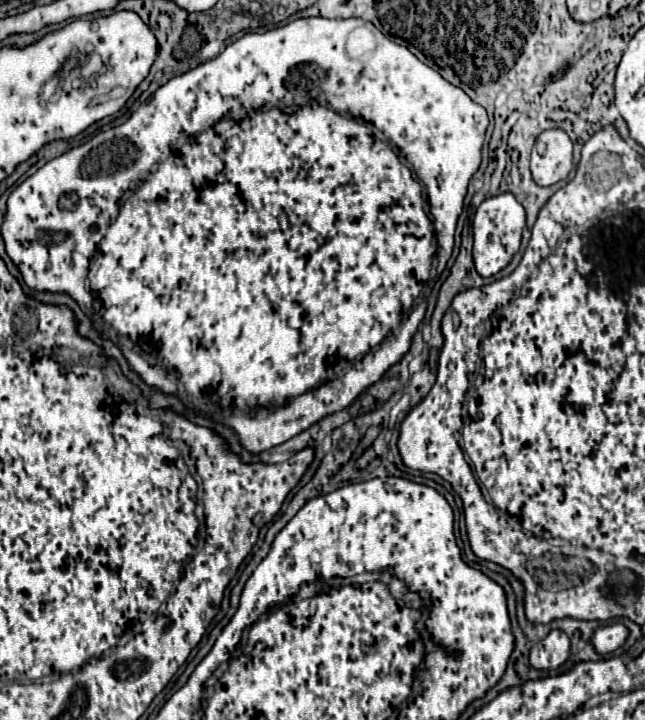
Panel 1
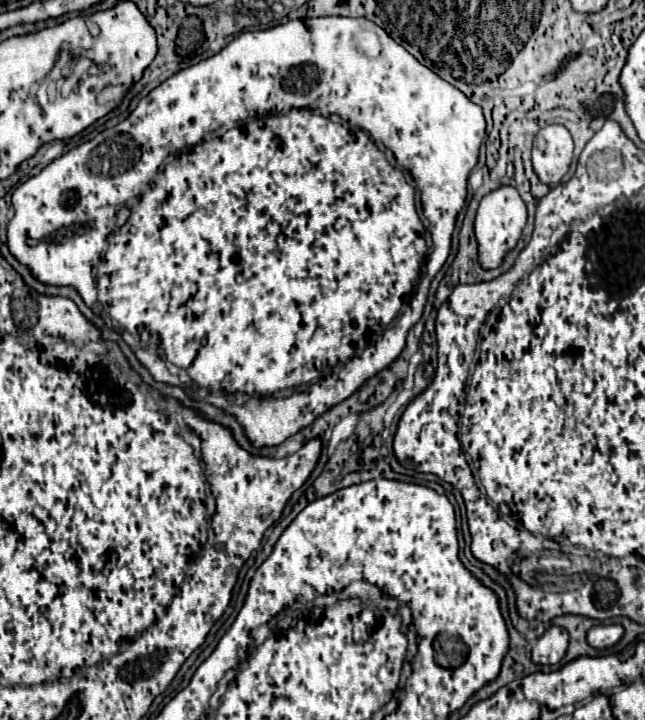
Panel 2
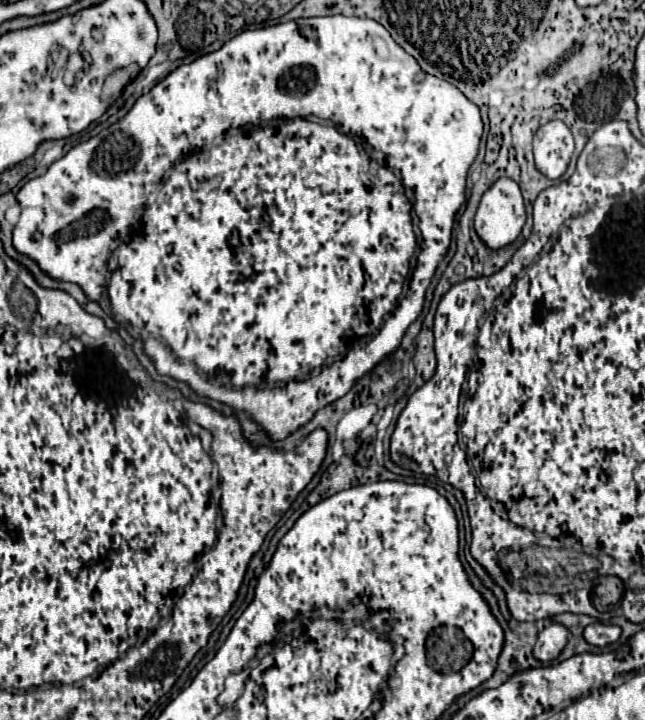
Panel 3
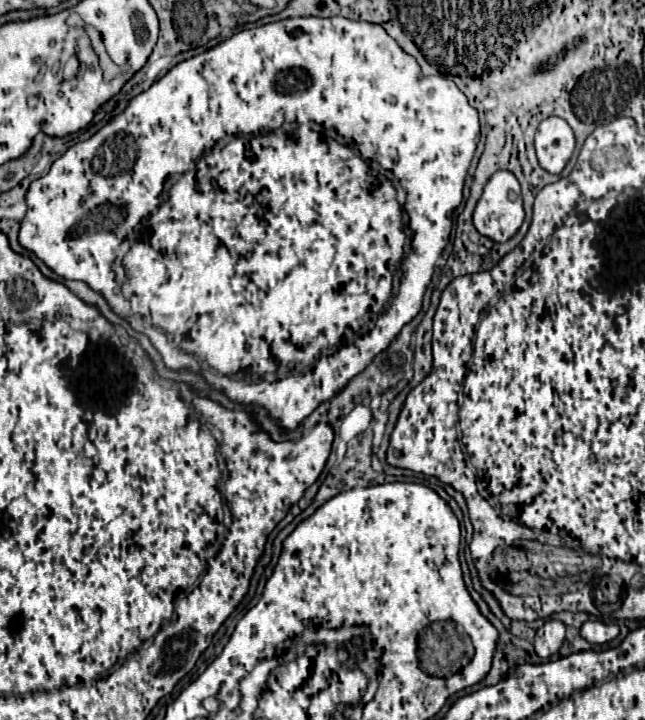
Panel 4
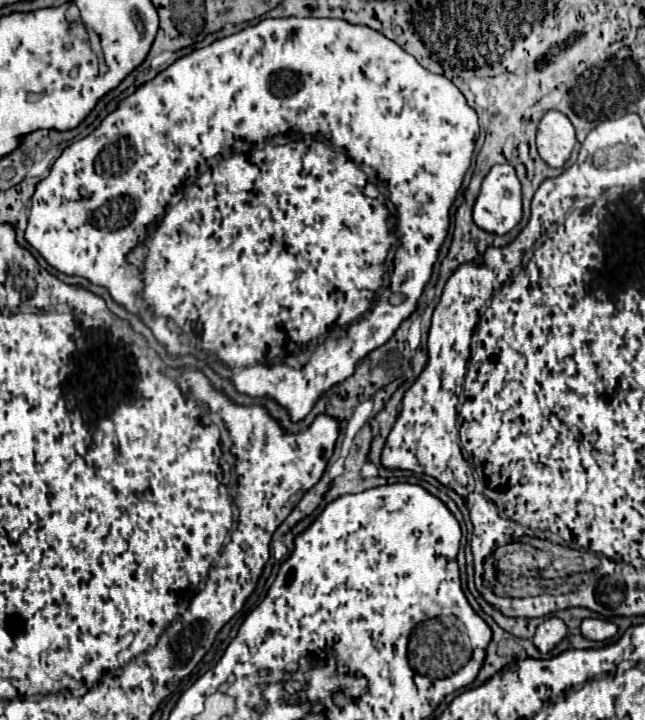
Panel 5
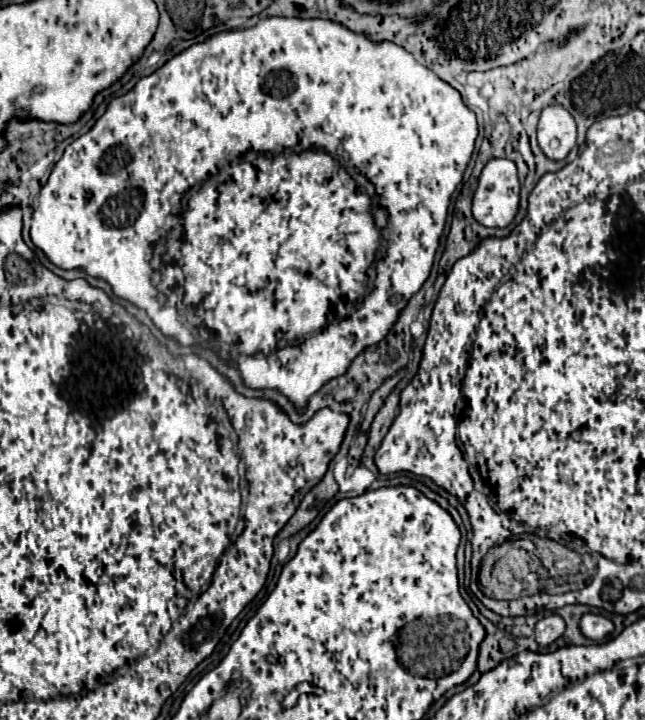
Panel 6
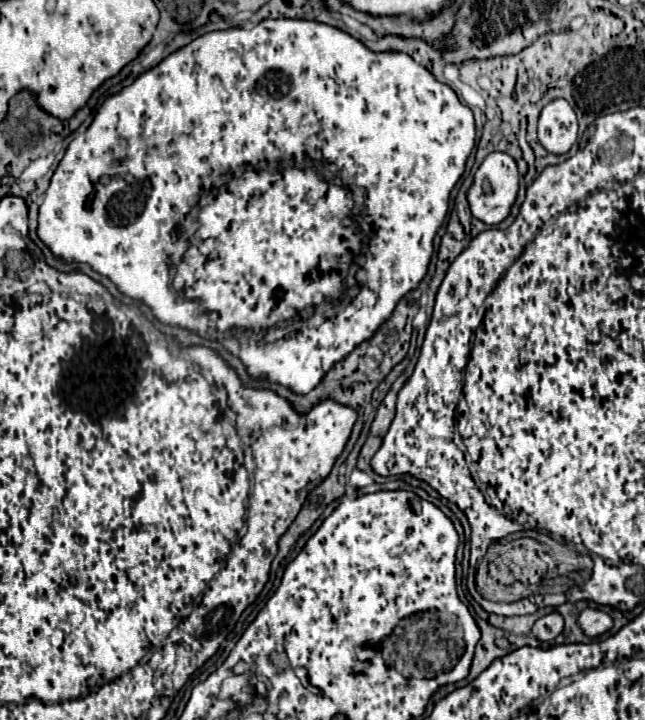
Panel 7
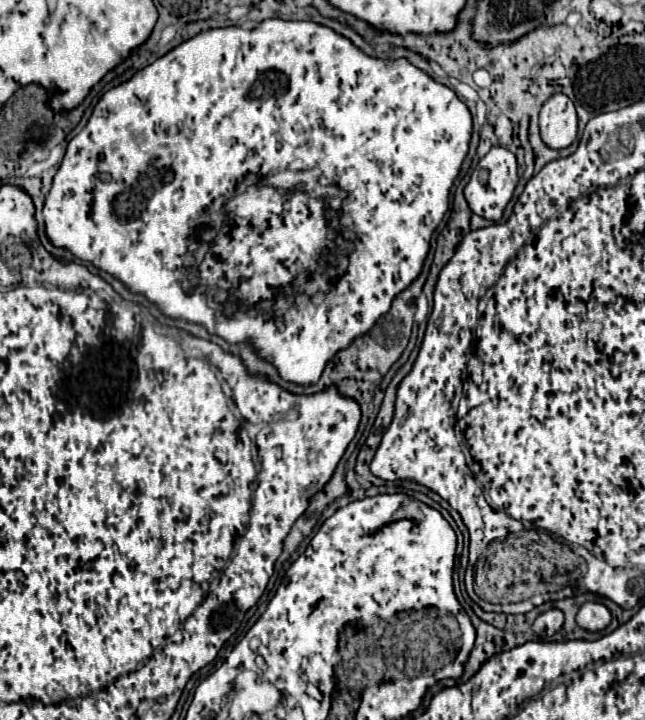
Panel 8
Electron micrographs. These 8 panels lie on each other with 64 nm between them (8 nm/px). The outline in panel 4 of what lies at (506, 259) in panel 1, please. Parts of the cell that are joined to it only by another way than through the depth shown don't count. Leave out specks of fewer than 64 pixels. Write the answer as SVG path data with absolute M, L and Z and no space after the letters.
M496 172L488 180L488 184L484 188L484 194L476 204L476 210L474 210L474 226L476 226L476 230L482 236L490 238L492 242L502 244L502 242L510 240L520 230L522 222L524 222L524 208L522 208L522 194L520 194L518 180L514 178L512 172Z

